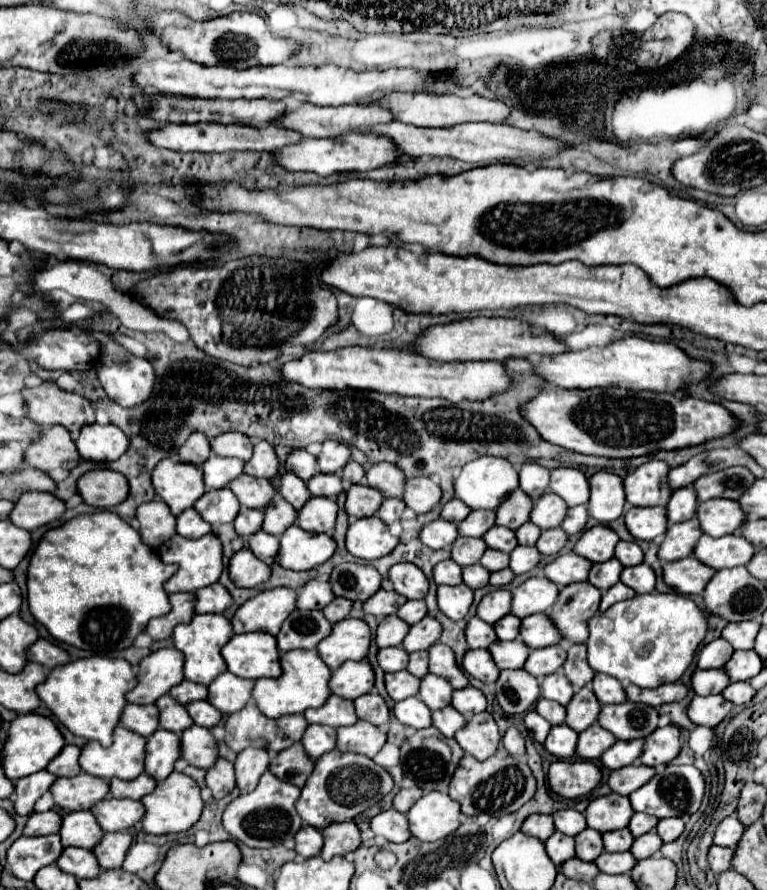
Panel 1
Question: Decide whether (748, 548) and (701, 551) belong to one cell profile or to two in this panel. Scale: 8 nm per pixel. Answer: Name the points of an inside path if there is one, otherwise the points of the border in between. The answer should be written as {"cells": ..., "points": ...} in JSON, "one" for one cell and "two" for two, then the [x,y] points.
{"cells":"one","points":[[728,539]]}

